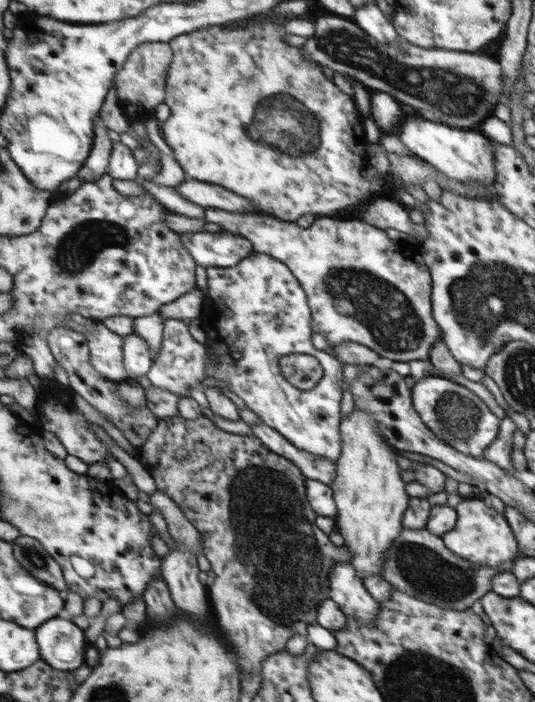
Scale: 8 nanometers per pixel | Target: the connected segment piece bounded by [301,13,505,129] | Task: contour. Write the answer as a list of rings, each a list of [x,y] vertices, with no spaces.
[[[334,13],[315,17],[315,22],[316,35],[301,47],[306,57],[366,84],[368,90],[380,90],[416,110],[428,110],[434,114],[434,121],[468,129],[488,119],[493,108],[503,102],[505,71],[496,55],[420,48],[402,37],[394,44],[384,44],[374,40],[352,19]]]

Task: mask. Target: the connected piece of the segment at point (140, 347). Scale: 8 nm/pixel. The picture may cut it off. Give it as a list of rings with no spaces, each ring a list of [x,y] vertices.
[[[140,333],[126,337],[124,355],[126,355],[126,369],[130,371],[130,380],[135,381],[140,376],[149,376],[155,359],[152,358],[150,343]]]

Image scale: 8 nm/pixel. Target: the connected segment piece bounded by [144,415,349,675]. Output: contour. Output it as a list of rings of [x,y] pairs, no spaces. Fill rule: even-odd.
[[[179,415],[174,418],[162,419],[160,426],[154,435],[144,446],[148,458],[147,468],[155,479],[158,488],[166,491],[184,509],[186,516],[199,528],[205,537],[204,550],[207,558],[212,564],[212,569],[217,575],[215,583],[210,587],[210,594],[218,618],[222,620],[222,628],[226,632],[226,638],[230,640],[230,645],[236,650],[238,660],[242,666],[242,672],[256,674],[263,672],[266,659],[270,656],[286,650],[290,638],[296,634],[308,636],[308,628],[319,623],[318,615],[321,614],[322,603],[330,599],[333,595],[333,572],[338,566],[338,561],[348,562],[348,552],[346,547],[336,546],[330,536],[320,528],[318,520],[319,514],[314,510],[309,499],[308,478],[302,468],[292,460],[285,458],[281,454],[266,447],[258,436],[237,436],[224,432],[210,420],[210,416],[202,416],[201,419],[187,420]]]

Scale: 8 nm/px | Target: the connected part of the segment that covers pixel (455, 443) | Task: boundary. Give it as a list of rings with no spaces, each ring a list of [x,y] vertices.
[[[422,376],[411,389],[411,402],[424,425],[458,452],[480,459],[497,440],[499,420],[468,388],[441,376]]]

